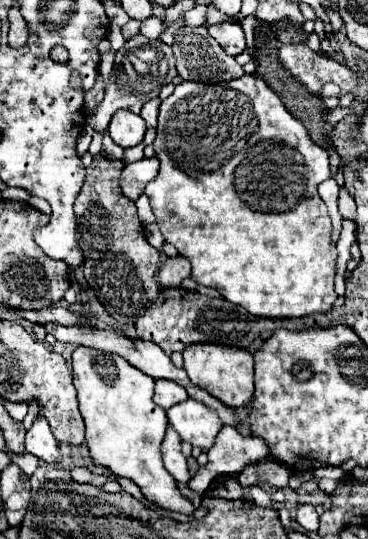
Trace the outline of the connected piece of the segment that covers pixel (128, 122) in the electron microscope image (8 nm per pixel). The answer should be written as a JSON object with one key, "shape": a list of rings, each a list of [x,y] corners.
{"shape":[[[118,111],[108,127],[108,135],[112,137],[112,141],[120,147],[134,147],[142,141],[146,133],[146,125],[144,119],[140,115],[134,115],[132,111]]]}

